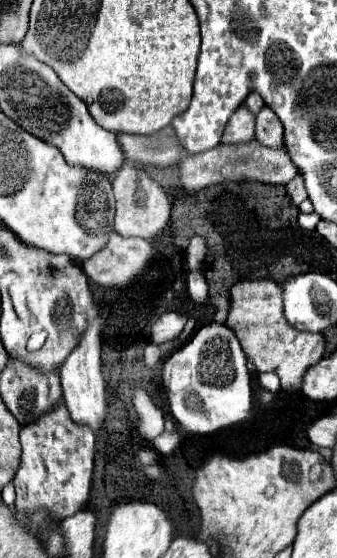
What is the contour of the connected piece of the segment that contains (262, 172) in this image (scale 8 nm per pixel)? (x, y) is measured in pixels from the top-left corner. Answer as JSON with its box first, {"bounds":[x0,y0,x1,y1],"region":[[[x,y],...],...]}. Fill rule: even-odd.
{"bounds":[179,140,297,190],"region":[[[257,140],[245,142],[243,146],[227,146],[219,144],[213,150],[203,154],[187,154],[179,162],[179,180],[187,190],[201,190],[211,184],[221,182],[237,182],[237,180],[253,180],[263,184],[287,184],[297,174],[289,154],[285,148],[267,148]]]}

